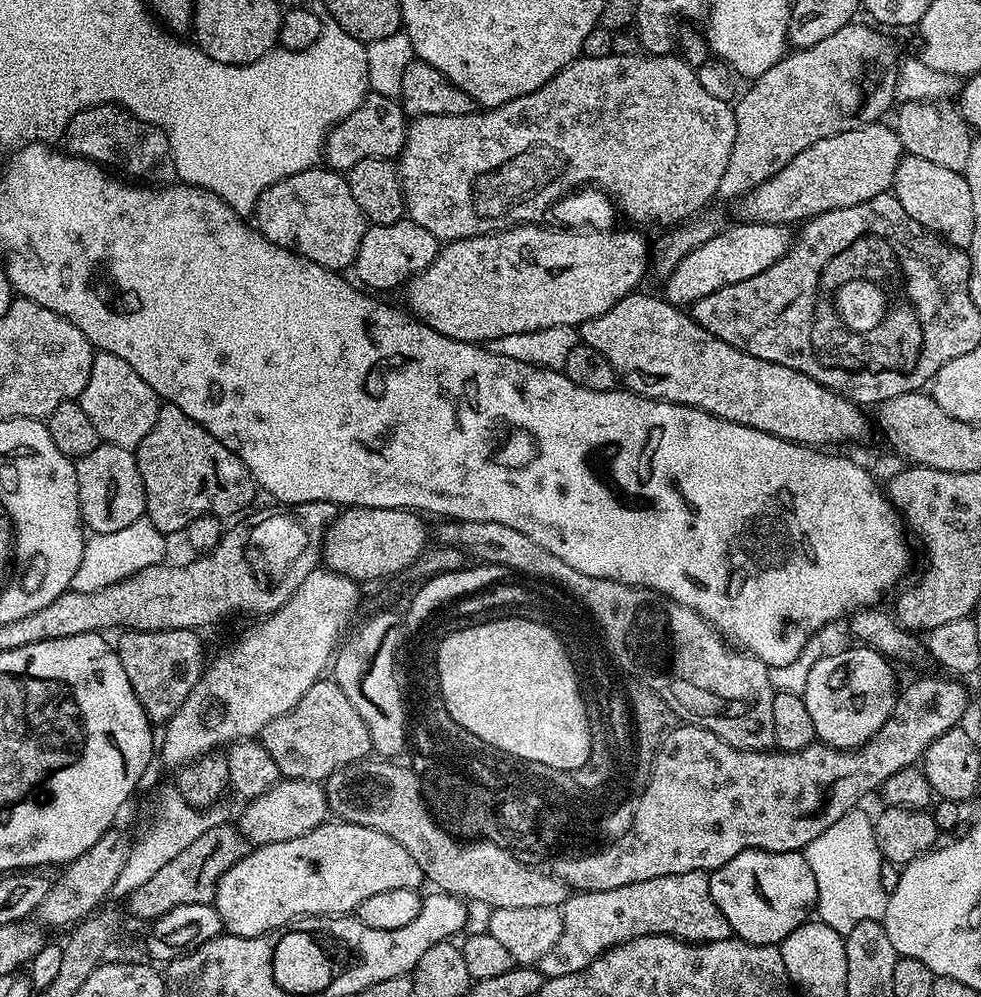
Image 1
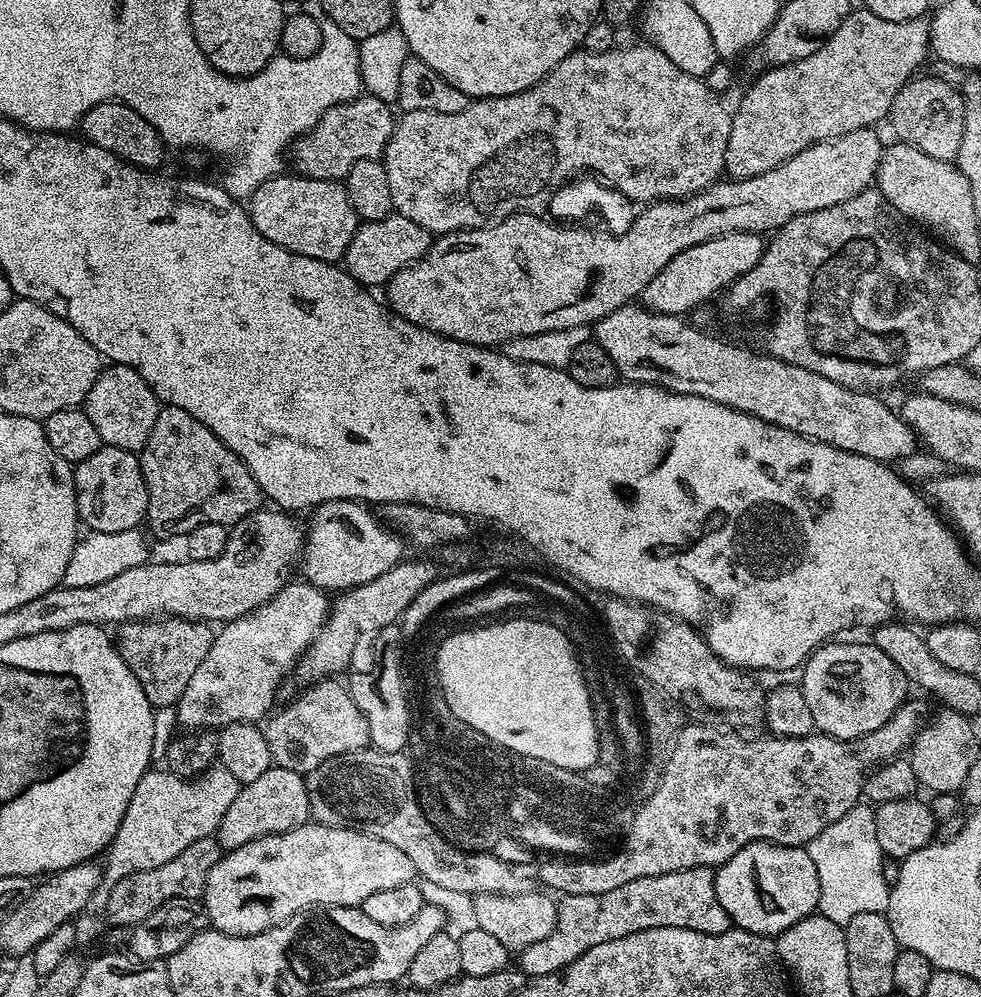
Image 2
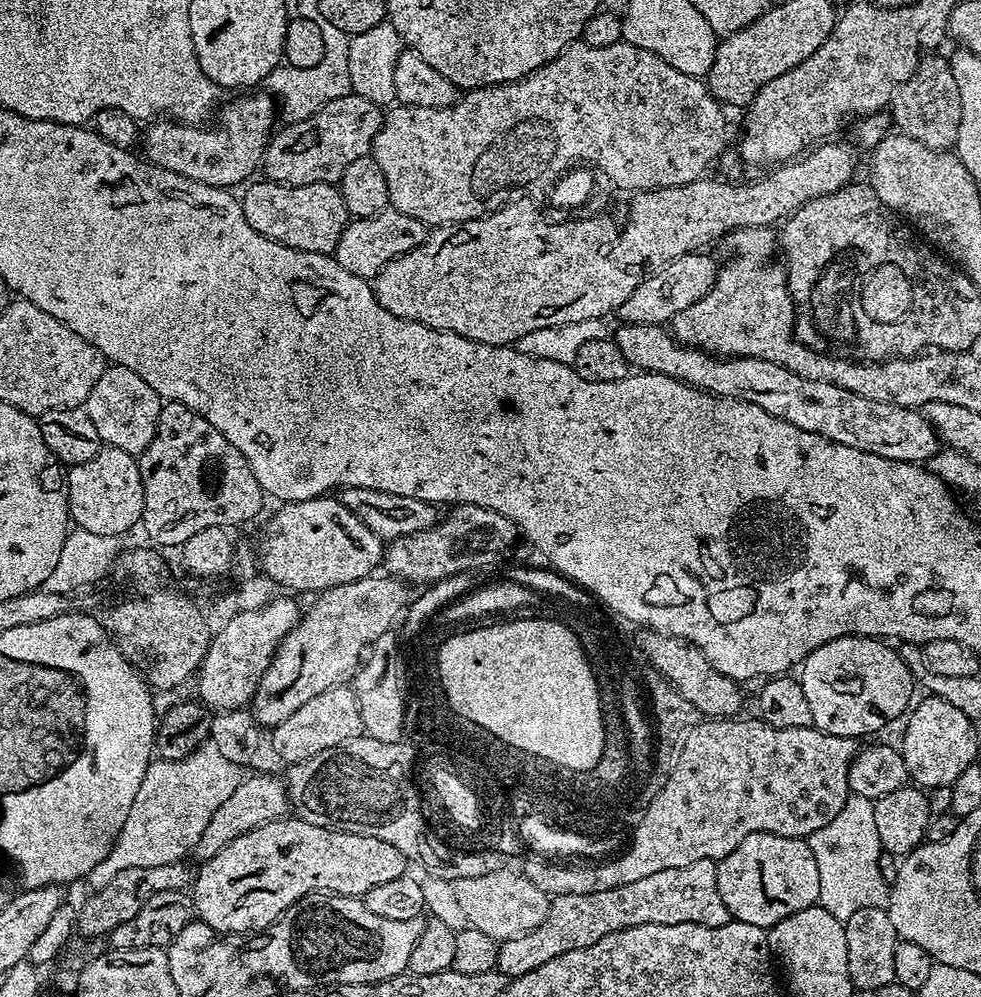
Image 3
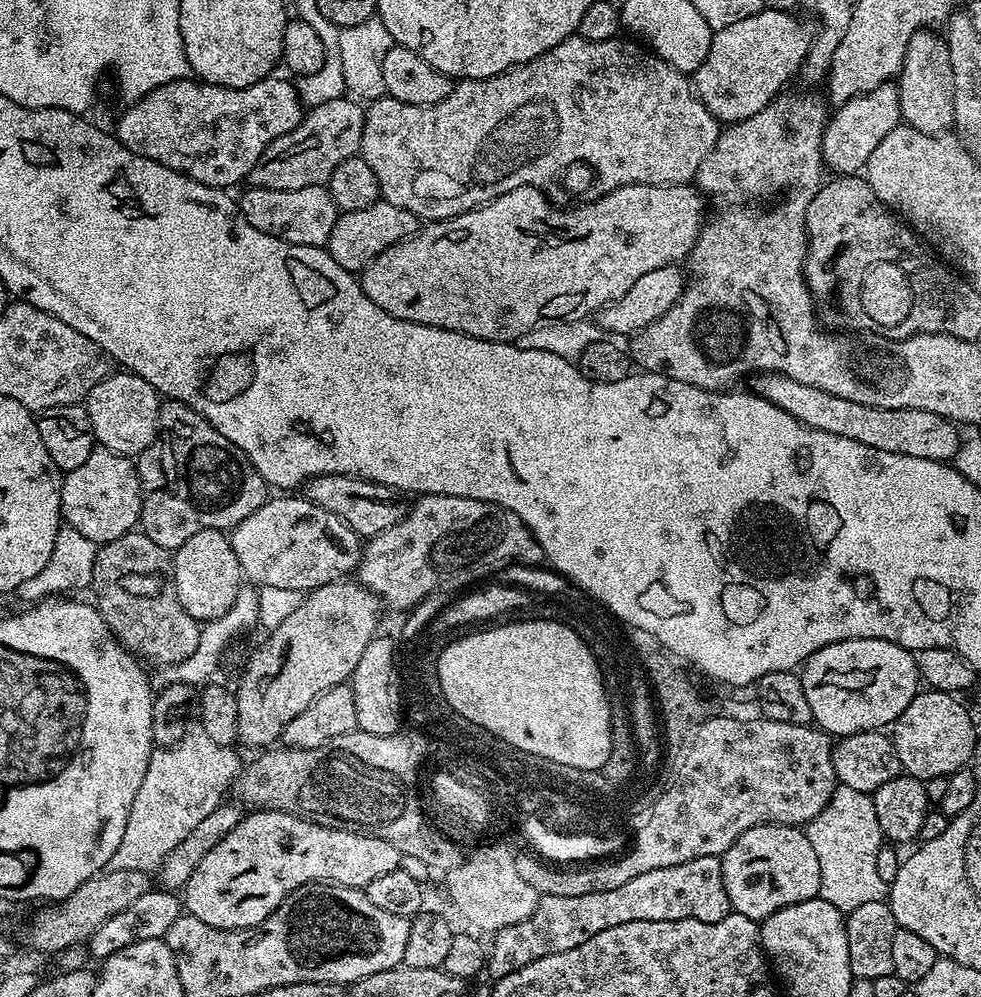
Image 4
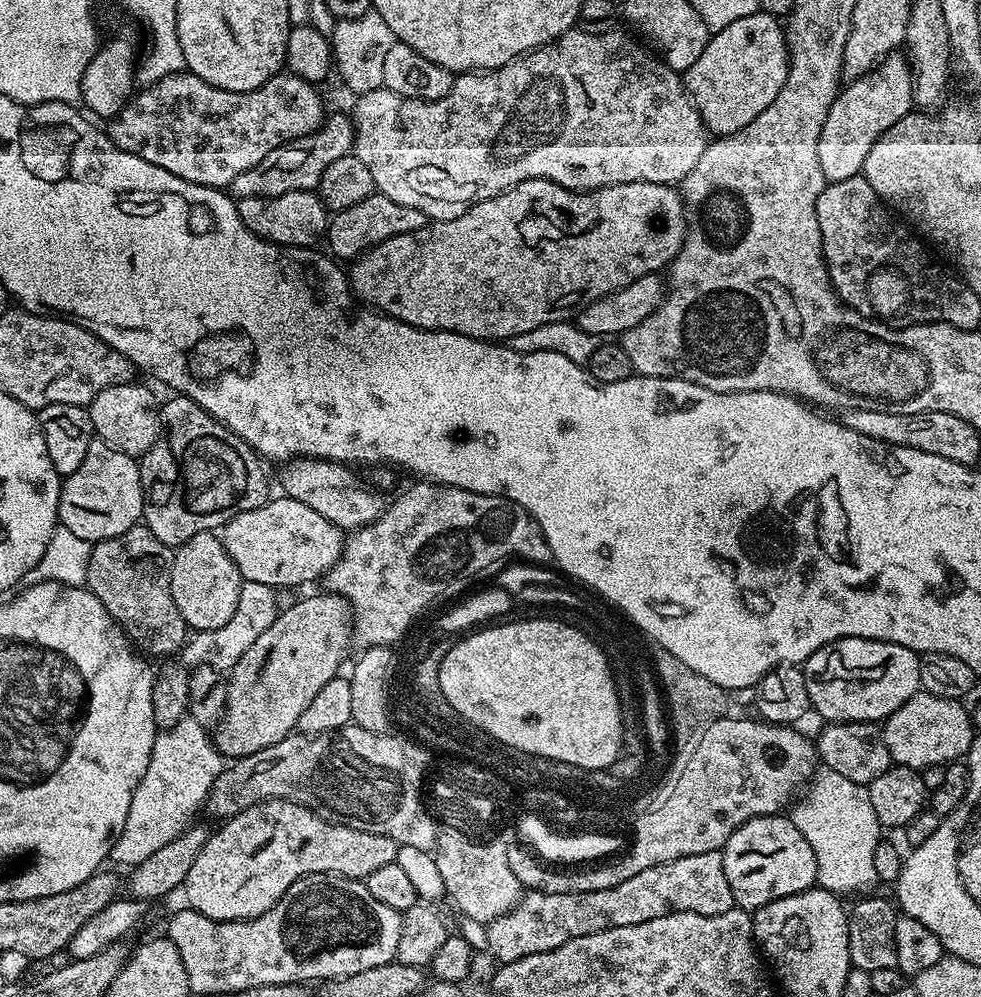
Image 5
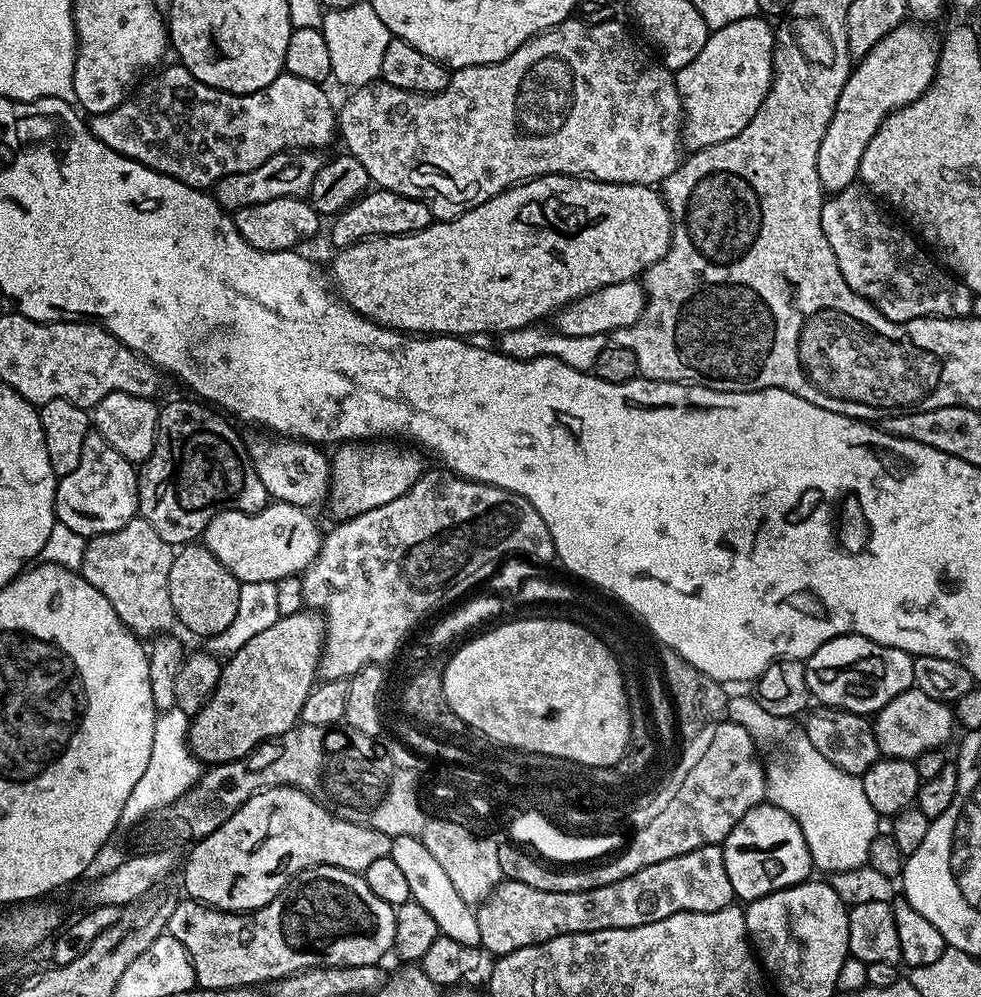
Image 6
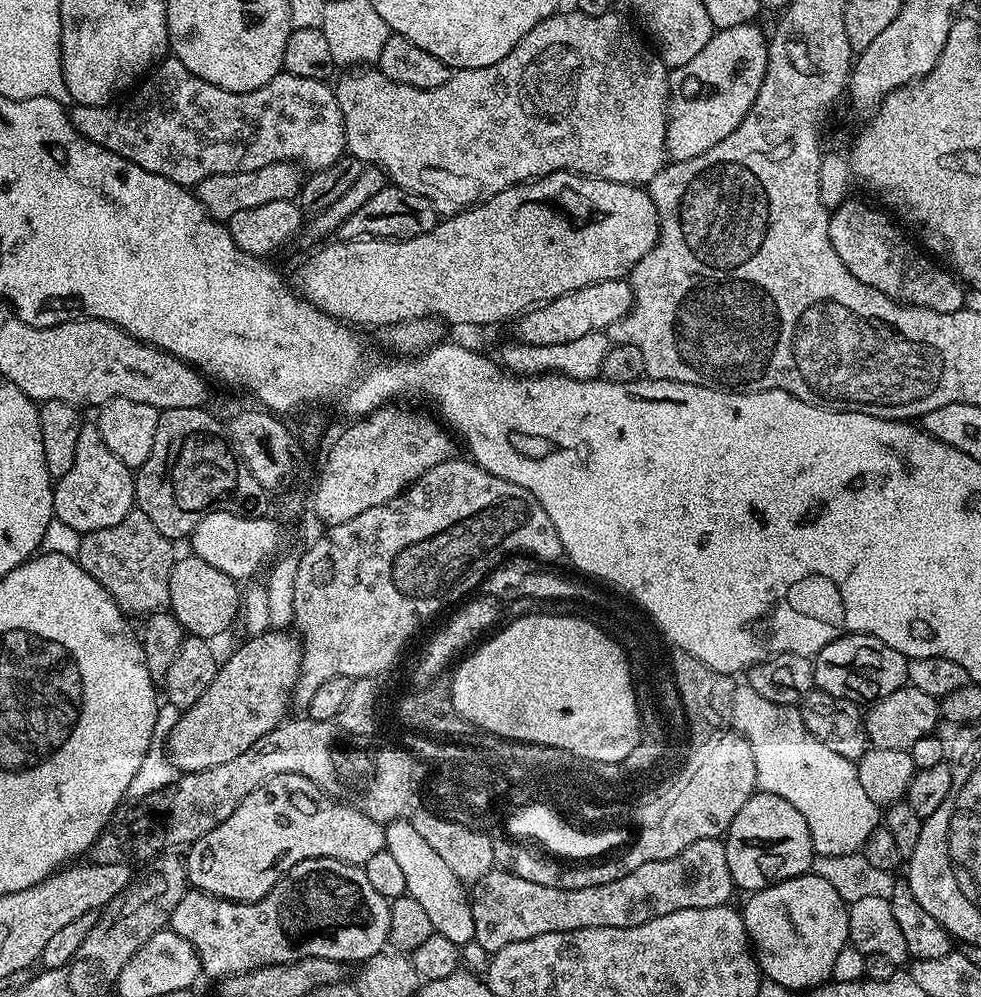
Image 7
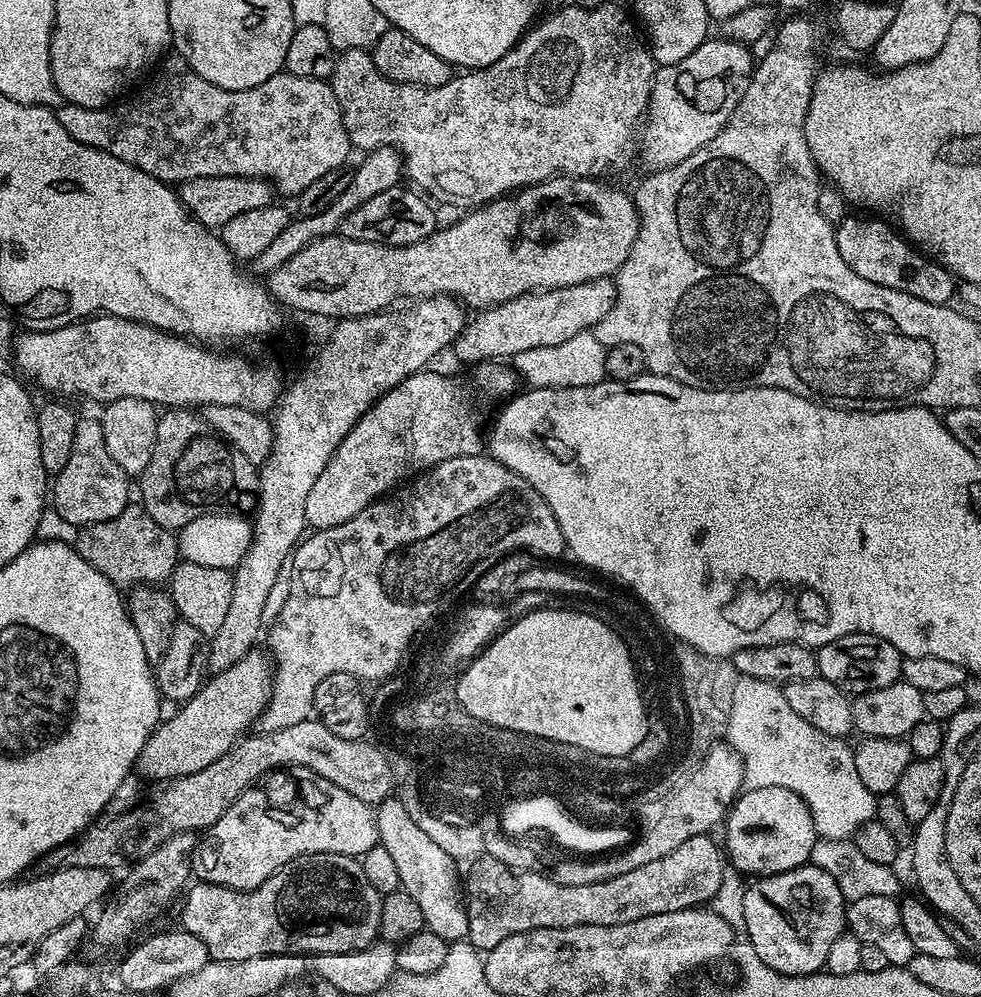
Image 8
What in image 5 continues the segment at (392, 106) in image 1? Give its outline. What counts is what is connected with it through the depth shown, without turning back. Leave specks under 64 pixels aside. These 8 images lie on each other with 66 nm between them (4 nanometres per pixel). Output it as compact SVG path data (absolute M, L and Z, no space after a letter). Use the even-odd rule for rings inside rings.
M329 115L309 136L280 144L274 150L270 150L270 154L266 154L266 158L262 158L258 166L238 174L238 178L234 178L234 182L230 185L231 195L239 201L242 198L255 196L278 198L278 194L290 194L290 190L311 192L319 189L326 166L330 166L330 162L335 162L337 158L349 155L353 151L355 139L356 129L352 126L351 115Z

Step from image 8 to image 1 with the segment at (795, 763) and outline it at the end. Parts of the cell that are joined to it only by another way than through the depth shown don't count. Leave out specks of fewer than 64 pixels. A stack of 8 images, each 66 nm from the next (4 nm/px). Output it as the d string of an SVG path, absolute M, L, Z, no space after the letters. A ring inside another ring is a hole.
M861 810L842 814L830 830L818 834L814 842L803 849L810 870L814 870L814 882L818 886L816 907L818 920L841 934L854 930L860 922L883 921L888 905L888 893L882 890L879 878L882 857L876 845L876 829L873 817Z

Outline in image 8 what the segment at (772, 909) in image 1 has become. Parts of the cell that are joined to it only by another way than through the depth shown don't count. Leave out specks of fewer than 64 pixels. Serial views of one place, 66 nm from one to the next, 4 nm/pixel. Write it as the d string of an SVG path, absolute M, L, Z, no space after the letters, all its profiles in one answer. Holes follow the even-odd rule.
M773 784L741 791L726 817L723 832L731 867L752 878L776 875L807 865L811 848L818 839L808 803L794 790Z

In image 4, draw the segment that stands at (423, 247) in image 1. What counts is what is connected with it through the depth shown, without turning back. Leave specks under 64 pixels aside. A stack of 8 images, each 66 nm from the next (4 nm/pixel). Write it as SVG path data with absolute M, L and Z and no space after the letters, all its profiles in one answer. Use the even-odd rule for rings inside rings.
M381 198L376 203L366 206L366 210L340 212L334 222L334 230L330 230L326 250L330 258L334 258L338 266L342 266L342 270L359 274L374 258L378 258L378 254L382 254L382 250L408 239L409 236L417 235L421 227L420 217Z

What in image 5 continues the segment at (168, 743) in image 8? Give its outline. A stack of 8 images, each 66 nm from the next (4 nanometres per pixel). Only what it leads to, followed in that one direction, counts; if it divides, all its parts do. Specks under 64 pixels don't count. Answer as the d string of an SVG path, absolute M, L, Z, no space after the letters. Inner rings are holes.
M327 590L321 592L321 596L296 600L288 609L280 610L270 626L262 631L227 673L224 712L214 725L214 743L224 758L249 756L293 735L297 731L298 718L302 718L302 710L306 710L318 690L322 690L322 686L326 686L326 682L330 682L341 671L340 663L352 640L352 610L349 601Z

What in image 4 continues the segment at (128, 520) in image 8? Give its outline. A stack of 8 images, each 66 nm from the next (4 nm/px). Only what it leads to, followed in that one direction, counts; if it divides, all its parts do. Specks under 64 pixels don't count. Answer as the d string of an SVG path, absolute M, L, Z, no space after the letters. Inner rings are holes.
M143 530L127 532L122 538L114 538L114 542L97 547L90 588L96 591L94 607L102 614L106 626L133 656L149 665L159 666L182 663L194 654L201 625L182 610L176 597L176 588L172 584L172 552L158 546L158 542L151 540Z

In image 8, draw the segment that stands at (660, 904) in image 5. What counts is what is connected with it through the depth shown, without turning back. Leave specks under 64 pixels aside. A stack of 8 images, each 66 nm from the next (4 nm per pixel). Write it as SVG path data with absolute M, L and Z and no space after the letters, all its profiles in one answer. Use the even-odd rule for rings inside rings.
M707 835L687 840L678 846L678 850L666 854L666 858L657 858L647 866L638 866L638 870L618 874L618 878L610 878L606 882L590 882L590 886L562 886L543 871L518 870L506 866L506 862L498 862L498 858L481 855L469 867L473 868L468 872L468 880L466 876L462 884L468 914L467 943L487 954L491 948L498 946L498 942L510 938L510 934L522 934L526 930L566 926L622 926L626 922L638 922L638 918L650 918L650 914L670 914L674 910L707 905L718 894L726 875L725 853L721 845L716 845L712 839L711 835Z

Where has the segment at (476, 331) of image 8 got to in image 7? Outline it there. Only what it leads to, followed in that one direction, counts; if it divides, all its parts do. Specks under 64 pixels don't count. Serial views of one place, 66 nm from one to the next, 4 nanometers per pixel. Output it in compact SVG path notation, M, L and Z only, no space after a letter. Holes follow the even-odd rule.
M627 279L594 282L590 286L582 286L582 290L570 290L570 294L562 294L562 298L554 298L546 304L528 309L518 320L518 325L520 324L518 340L521 344L540 346L574 342L574 338L607 330L631 309L632 285Z

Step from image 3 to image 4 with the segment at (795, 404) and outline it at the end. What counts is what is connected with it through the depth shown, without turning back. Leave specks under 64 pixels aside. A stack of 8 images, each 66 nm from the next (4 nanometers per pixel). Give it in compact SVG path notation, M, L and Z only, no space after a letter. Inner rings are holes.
M762 372L753 375L750 383L752 383L750 385L752 395L766 398L766 402L786 410L786 414L798 418L806 426L814 430L826 430L826 434L838 434L842 438L854 438L854 442L862 442L862 446L874 446L874 450L890 450L890 454L910 454L910 458L930 458L948 462L955 457L962 443L962 435L960 436L959 432L961 429L953 421L925 408L890 410L882 406L862 406L862 402L850 402L846 398L826 394L826 390L818 390L814 386L802 386L802 382L794 382L794 378L786 378L778 372Z

